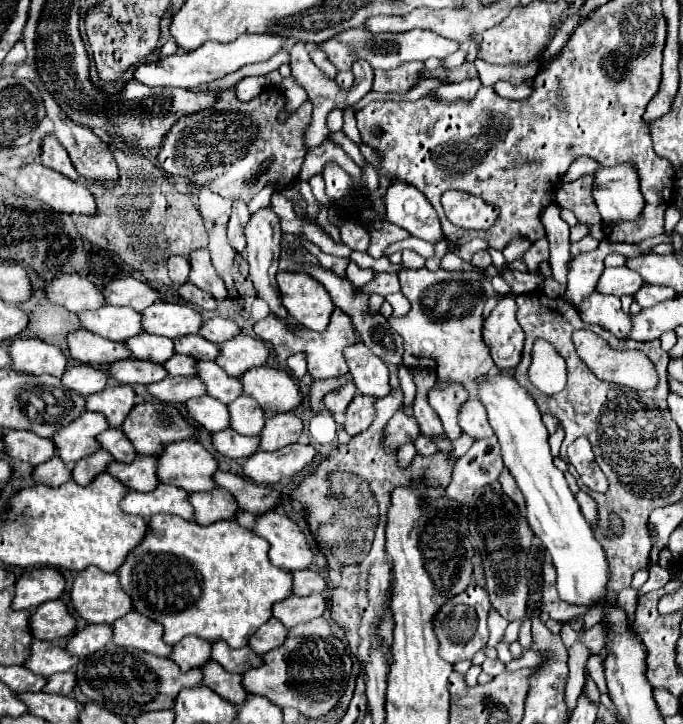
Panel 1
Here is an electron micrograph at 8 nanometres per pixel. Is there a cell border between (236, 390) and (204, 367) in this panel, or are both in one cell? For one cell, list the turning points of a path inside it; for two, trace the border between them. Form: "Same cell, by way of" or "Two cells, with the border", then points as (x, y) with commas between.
Same cell, by way of (229, 382)

